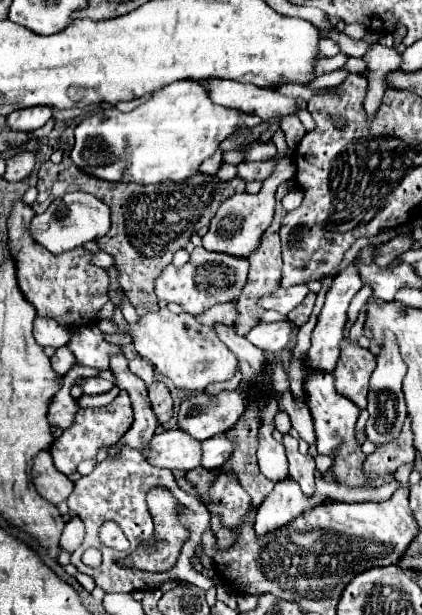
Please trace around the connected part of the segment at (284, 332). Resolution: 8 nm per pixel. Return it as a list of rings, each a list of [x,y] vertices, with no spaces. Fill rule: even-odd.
[[[278,321],[278,323],[268,323],[268,325],[256,325],[246,335],[246,339],[266,353],[276,353],[286,347],[292,331],[294,329],[292,325],[288,325],[288,321]]]

